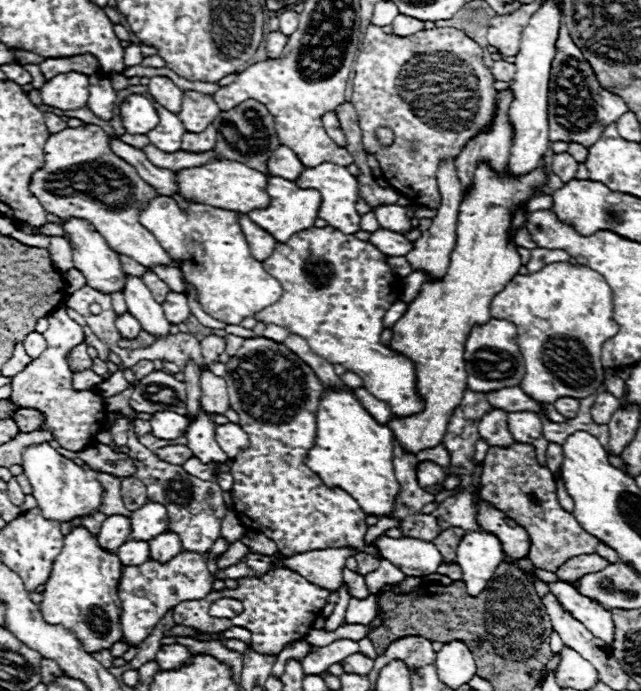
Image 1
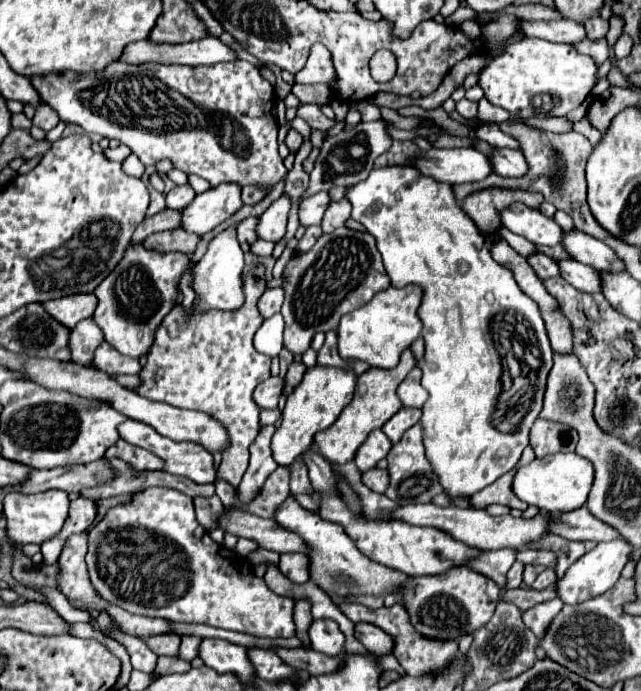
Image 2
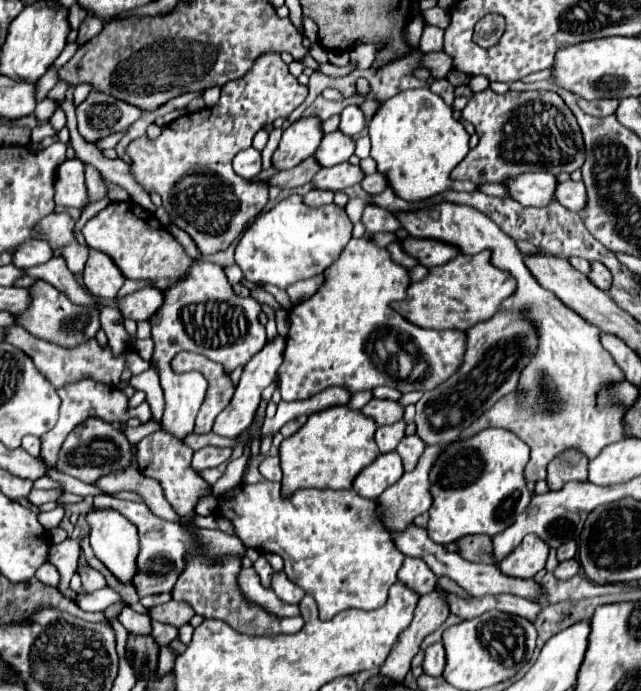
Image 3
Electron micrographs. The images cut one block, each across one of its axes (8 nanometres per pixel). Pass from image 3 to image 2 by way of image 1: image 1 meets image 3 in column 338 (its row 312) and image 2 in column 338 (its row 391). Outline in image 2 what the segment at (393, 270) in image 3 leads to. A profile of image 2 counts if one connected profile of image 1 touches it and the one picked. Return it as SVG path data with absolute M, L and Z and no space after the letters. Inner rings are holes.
M312 366L304 372L302 382L292 390L288 402L284 406L282 424L272 436L272 454L280 466L288 466L294 462L306 448L312 446L312 438L316 432L326 430L336 422L340 412L352 402L356 386L354 370L342 370L332 366Z

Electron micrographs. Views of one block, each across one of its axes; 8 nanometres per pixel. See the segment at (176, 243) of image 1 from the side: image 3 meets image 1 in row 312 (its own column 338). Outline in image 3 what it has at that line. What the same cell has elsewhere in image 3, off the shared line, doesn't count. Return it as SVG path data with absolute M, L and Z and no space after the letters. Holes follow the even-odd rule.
M290 196L278 202L270 212L260 214L242 234L236 248L236 264L250 282L288 288L294 282L322 274L326 266L338 258L350 238L352 222L344 214L344 208L334 204L310 208L302 202L302 196Z

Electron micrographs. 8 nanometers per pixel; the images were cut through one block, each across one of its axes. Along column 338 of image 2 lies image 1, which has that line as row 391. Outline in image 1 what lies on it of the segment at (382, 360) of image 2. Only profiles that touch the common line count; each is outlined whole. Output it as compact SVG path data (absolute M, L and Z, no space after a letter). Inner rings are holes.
M326 388L326 394L318 406L318 430L314 446L306 456L306 464L312 472L318 472L326 484L338 484L346 488L366 514L388 516L394 510L394 498L400 484L396 482L392 468L394 436L384 424L378 424L370 412L358 402L350 390Z

